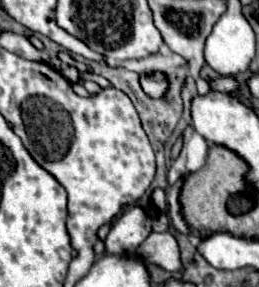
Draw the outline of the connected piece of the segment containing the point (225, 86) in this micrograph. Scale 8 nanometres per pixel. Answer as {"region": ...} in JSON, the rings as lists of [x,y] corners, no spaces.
{"region":[[[218,78],[218,80],[212,80],[210,86],[220,92],[236,92],[238,90],[238,84],[234,78]]]}

